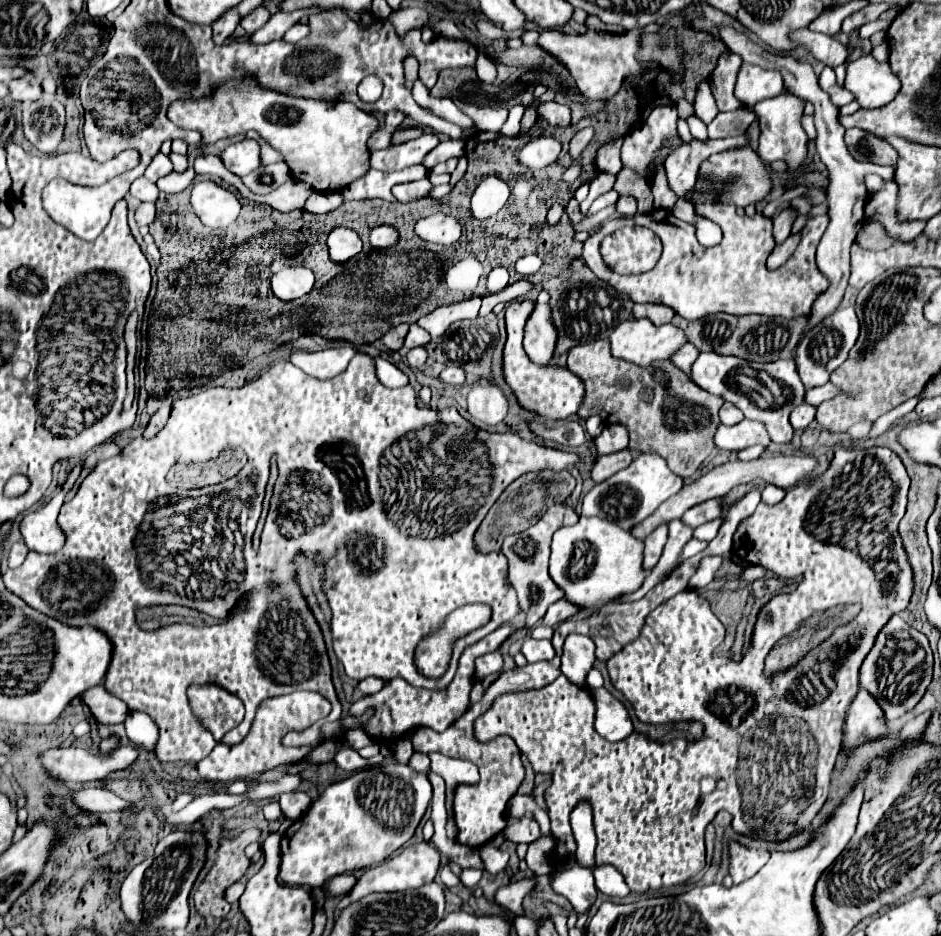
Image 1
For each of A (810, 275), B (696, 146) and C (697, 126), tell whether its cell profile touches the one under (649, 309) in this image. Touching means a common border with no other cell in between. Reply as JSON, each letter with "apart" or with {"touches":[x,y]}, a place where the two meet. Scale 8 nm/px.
{"A":{"touches":[658,302]},"B":"apart","C":"apart"}

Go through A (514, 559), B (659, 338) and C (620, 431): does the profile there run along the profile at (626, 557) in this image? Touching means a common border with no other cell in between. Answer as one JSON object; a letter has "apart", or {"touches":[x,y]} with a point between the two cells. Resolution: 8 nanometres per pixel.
{"A":{"touches":[549,557]},"B":"apart","C":"apart"}

